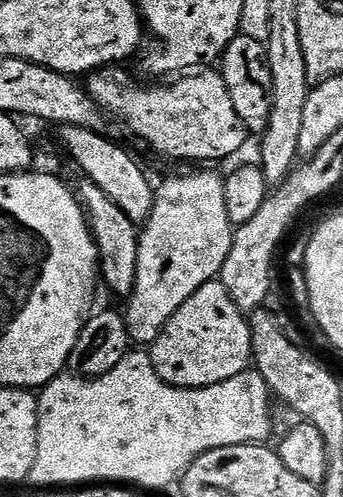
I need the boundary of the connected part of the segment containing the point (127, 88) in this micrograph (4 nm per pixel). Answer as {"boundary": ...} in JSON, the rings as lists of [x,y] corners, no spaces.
{"boundary":[[[107,66],[98,69],[97,72],[93,73],[89,77],[90,86],[88,85],[88,93],[91,99],[98,104],[99,108],[102,109],[103,113],[107,117],[115,116],[128,131],[134,136],[139,136],[152,151],[158,156],[167,156],[170,160],[226,160],[229,156],[234,156],[242,147],[246,144],[246,139],[248,139],[248,133],[244,122],[240,122],[240,114],[236,114],[236,106],[232,106],[232,98],[228,94],[228,86],[224,86],[224,78],[222,77],[221,71],[218,70],[198,70],[193,74],[183,75],[175,84],[162,84],[166,82],[154,82],[158,84],[137,84],[128,73],[125,72],[125,67],[122,66]]]}

